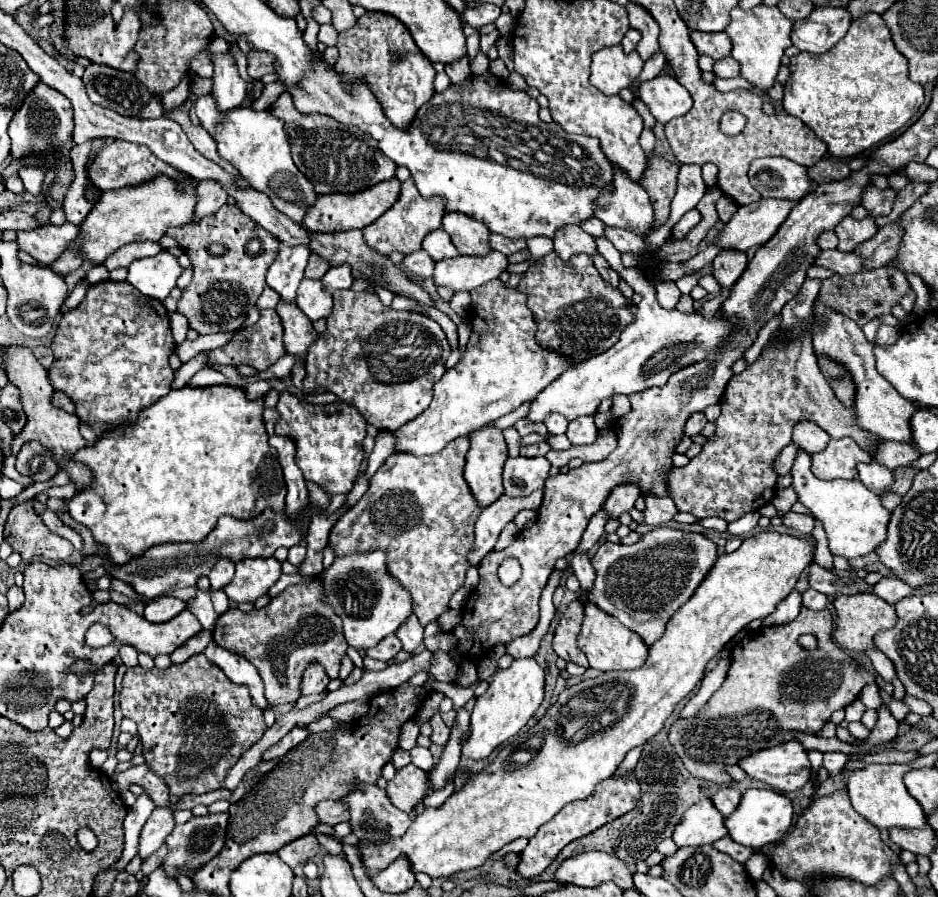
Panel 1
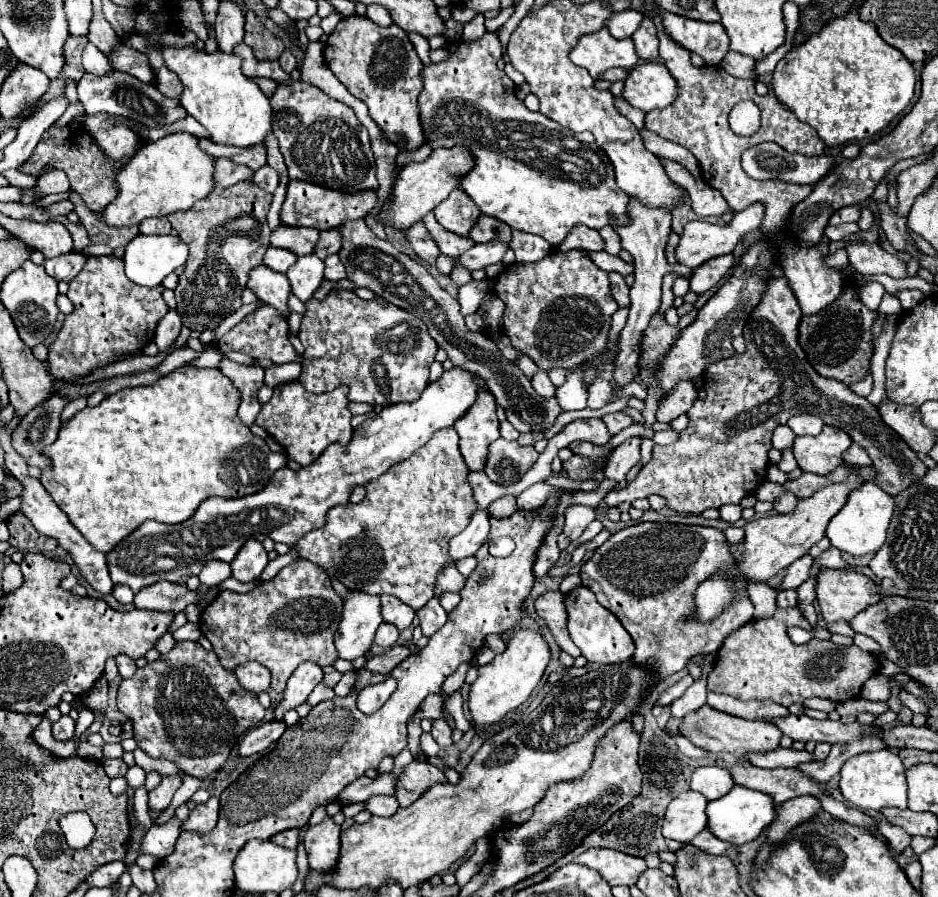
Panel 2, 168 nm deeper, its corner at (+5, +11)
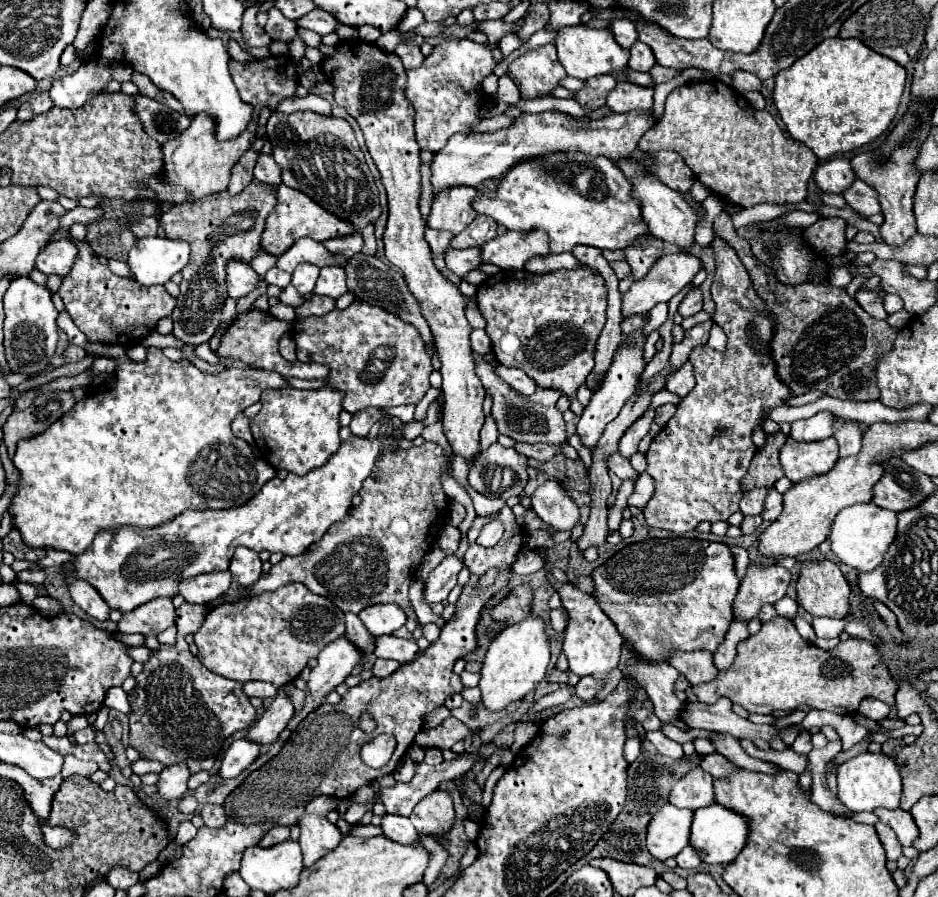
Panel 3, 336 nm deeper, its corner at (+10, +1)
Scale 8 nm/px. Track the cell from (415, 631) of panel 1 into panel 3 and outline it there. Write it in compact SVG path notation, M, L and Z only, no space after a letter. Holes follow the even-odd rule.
M394 602L368 606L368 608L364 608L364 610L358 614L358 618L364 622L364 626L366 626L374 636L392 634L394 630L398 630L400 626L406 624L406 614L404 614L404 610L400 610L400 606L396 606Z

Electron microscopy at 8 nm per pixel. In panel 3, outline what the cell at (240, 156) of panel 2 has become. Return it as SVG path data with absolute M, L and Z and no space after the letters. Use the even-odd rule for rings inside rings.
M260 154L258 164L254 168L254 178L260 180L260 182L264 182L264 184L270 184L270 186L280 186L280 182L282 182L282 170L280 170L280 166L276 166L276 162L274 162L272 156Z

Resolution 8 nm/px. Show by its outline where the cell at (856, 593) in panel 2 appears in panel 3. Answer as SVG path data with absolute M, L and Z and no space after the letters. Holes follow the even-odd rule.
M802 562L796 600L810 616L844 618L850 610L850 594L852 590L834 562Z

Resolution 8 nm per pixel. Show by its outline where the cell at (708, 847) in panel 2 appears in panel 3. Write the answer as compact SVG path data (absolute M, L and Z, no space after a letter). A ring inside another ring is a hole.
M686 846L682 852L678 852L676 856L676 862L678 862L678 866L680 868L686 868L686 870L692 870L692 868L698 868L700 866L700 858L698 858L698 854L696 854L696 850L692 848L692 846Z

